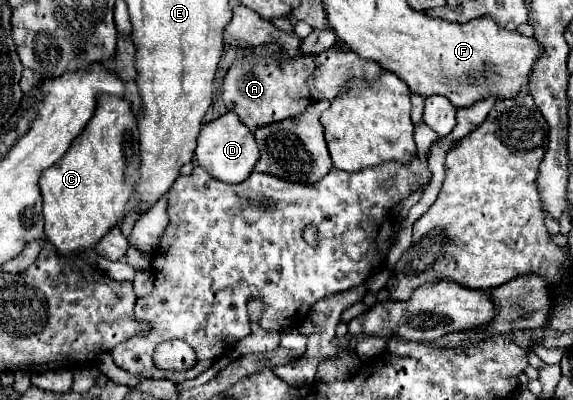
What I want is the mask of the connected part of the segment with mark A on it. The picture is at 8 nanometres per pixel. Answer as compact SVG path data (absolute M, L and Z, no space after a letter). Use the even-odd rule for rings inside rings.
M314 55L282 63L278 63L276 57L270 59L242 57L232 63L232 67L224 77L224 91L222 91L224 105L228 107L228 111L234 111L250 131L282 119L298 117L314 101L308 87L308 79L312 77L314 69L316 69Z

